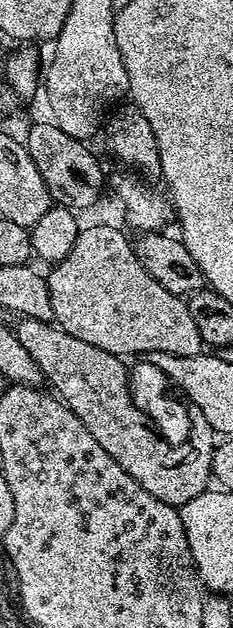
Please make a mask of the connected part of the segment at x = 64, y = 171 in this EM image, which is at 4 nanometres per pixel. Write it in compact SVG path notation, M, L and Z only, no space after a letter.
M44 119L34 124L24 136L24 144L57 206L73 209L88 207L99 197L100 190L106 187L106 175L104 179L104 171L95 153L88 148L89 144L70 137L54 122Z

